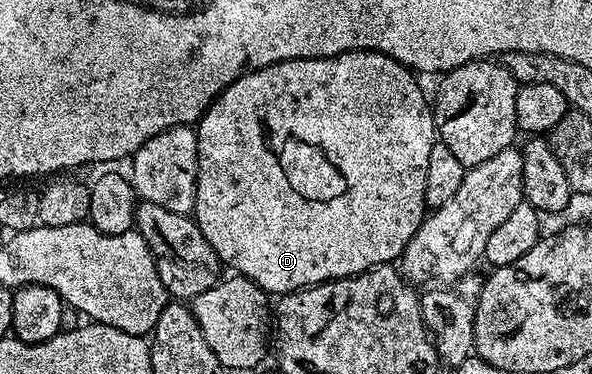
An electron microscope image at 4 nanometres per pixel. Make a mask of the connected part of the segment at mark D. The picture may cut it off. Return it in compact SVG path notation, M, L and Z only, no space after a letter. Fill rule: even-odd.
M359 50L357 52L345 52L339 56L321 56L320 58L308 58L307 60L285 60L279 64L269 64L255 72L243 72L240 78L236 78L221 94L219 94L209 108L206 109L202 119L196 125L198 134L198 177L196 178L196 202L192 219L200 226L204 238L216 250L218 259L222 261L227 269L233 270L237 275L246 276L256 286L260 287L267 294L285 294L287 292L299 292L301 288L311 288L313 284L323 284L326 280L342 280L345 276L358 276L362 272L368 272L371 268L389 265L401 257L402 251L408 246L408 242L416 234L416 230L422 225L428 209L424 202L424 178L428 174L428 154L432 154L432 146L436 142L436 129L434 126L434 114L431 101L428 96L422 93L418 85L419 77L411 69L385 56L382 52L368 52Z

